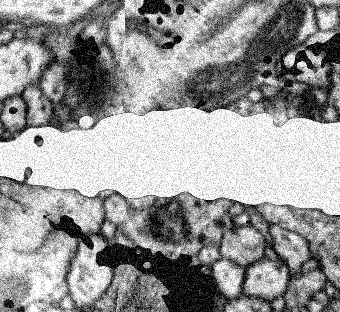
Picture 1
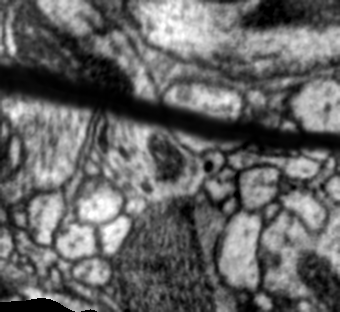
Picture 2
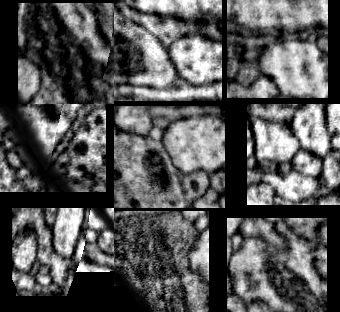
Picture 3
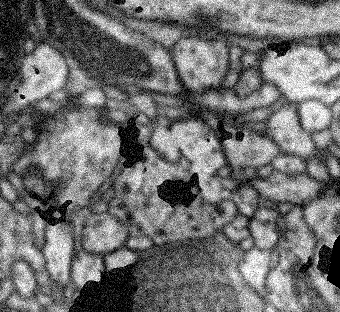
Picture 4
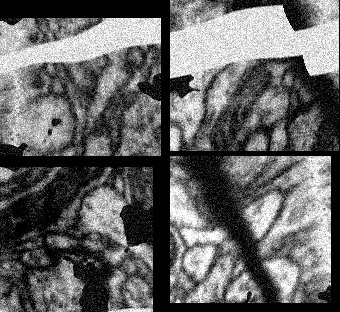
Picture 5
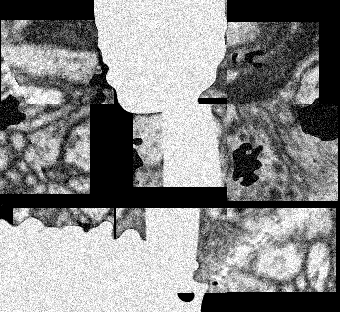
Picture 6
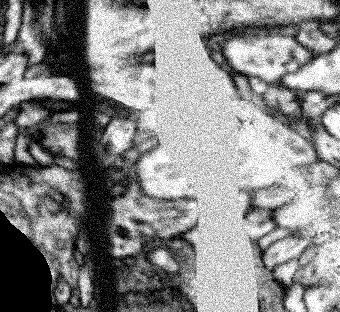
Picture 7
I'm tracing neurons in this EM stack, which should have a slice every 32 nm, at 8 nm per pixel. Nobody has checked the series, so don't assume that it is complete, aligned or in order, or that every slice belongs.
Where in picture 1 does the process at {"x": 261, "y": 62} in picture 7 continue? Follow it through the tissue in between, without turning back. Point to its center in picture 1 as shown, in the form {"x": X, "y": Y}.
{"x": 3, "y": 72}

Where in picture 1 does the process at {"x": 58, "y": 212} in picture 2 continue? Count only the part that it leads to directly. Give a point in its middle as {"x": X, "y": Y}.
{"x": 292, "y": 249}

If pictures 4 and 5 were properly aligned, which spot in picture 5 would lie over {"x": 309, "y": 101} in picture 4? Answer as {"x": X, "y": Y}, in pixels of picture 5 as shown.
{"x": 207, "y": 245}

